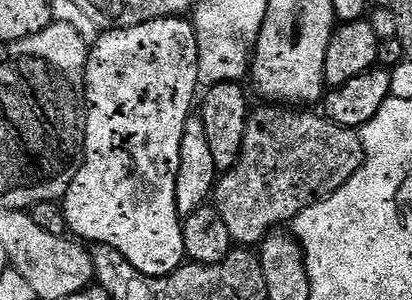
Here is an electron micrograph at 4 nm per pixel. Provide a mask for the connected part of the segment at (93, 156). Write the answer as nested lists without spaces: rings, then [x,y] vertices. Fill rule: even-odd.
[[[185,17],[147,21],[131,29],[106,31],[88,48],[83,95],[89,98],[89,116],[83,119],[83,150],[79,166],[65,190],[65,223],[78,240],[109,245],[141,275],[170,275],[186,262],[182,243],[182,216],[177,213],[175,174],[181,160],[181,138],[187,126],[189,103],[181,88],[185,70],[196,60],[197,46]]]

